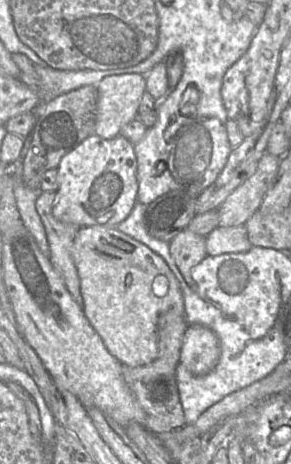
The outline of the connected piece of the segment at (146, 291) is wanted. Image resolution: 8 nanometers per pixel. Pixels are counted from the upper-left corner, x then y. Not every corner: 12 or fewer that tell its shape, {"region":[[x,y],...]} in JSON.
{"region":[[115,227],[78,230],[83,312],[123,365],[151,363],[184,298]]}

